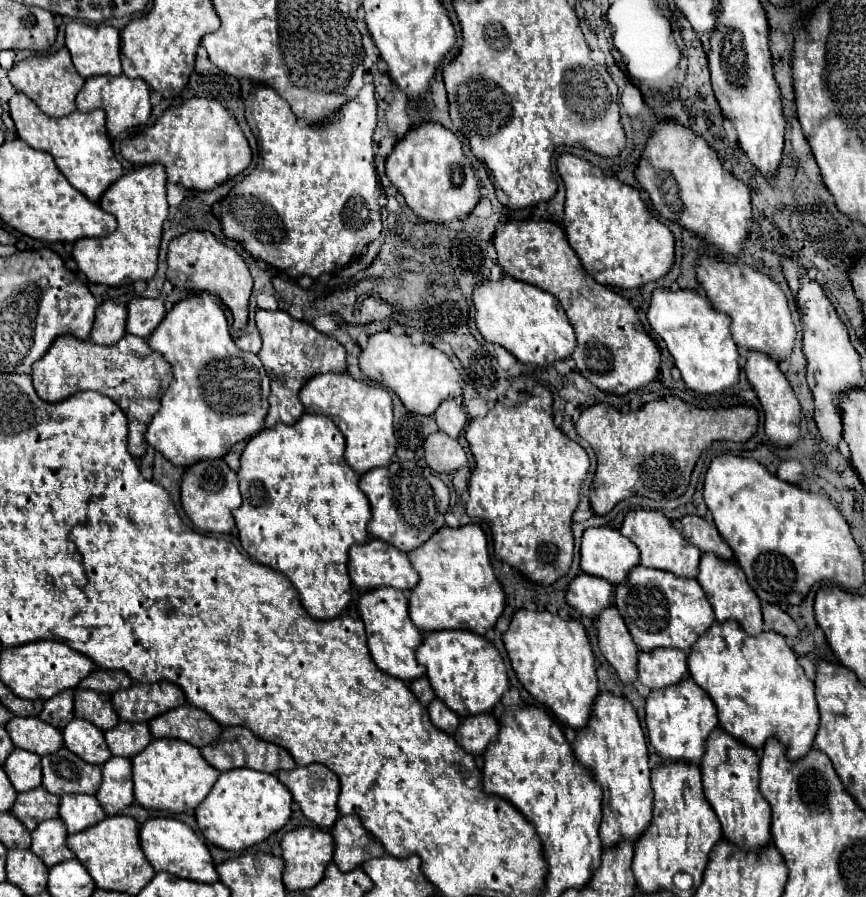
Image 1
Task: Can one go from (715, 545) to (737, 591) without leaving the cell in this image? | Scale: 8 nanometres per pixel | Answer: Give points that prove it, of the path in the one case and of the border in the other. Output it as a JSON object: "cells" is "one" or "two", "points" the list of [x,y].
{"cells":"two","points":[[703,553],[713,554],[714,556],[717,556],[718,558],[725,560],[726,562],[734,560]]}

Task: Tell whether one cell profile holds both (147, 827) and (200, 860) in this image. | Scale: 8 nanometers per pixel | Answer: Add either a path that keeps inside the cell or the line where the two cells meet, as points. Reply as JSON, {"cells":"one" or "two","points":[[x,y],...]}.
{"cells":"one","points":[[174,842]]}

